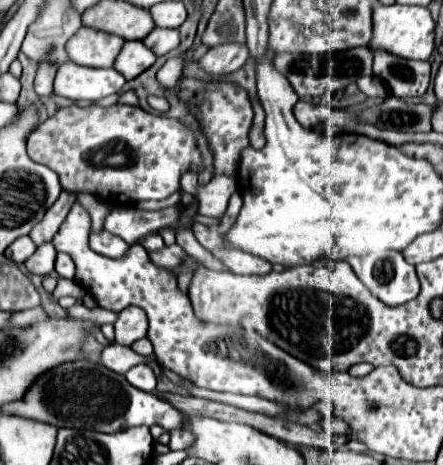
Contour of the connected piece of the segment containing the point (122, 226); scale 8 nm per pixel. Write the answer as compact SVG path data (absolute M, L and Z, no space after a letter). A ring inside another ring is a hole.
M168 207L160 211L142 209L112 209L106 217L104 229L122 237L126 243L136 243L140 237L158 231L164 225L172 225L178 219L178 207Z

